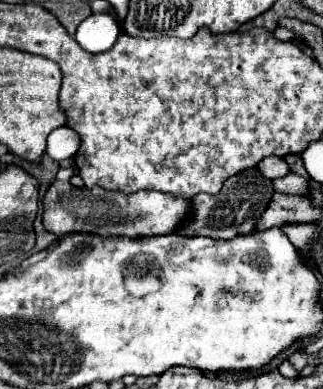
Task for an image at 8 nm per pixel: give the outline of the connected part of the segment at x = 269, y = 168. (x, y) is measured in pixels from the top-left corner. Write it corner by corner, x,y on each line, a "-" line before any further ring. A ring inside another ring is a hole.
266,157
264,161
260,161
258,169
268,177
268,179
278,179
278,177
284,177
290,173
290,167
284,159
280,157

